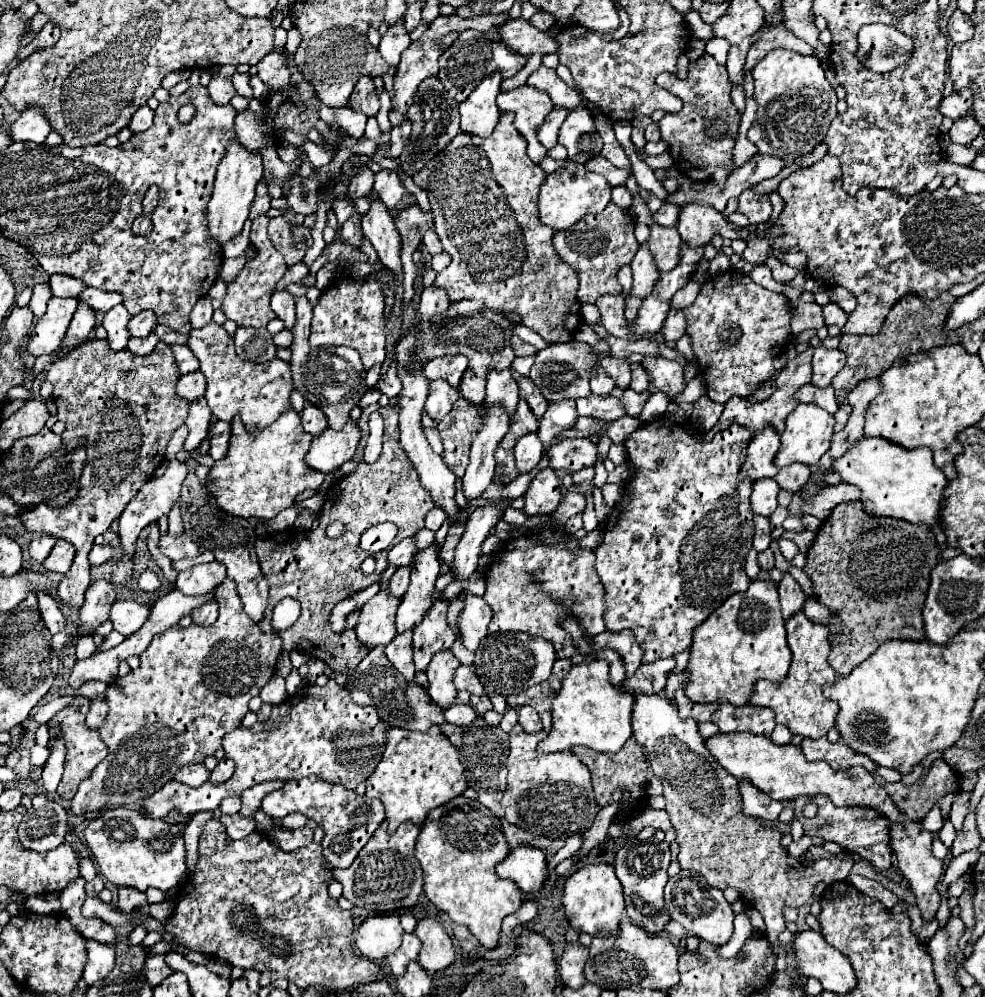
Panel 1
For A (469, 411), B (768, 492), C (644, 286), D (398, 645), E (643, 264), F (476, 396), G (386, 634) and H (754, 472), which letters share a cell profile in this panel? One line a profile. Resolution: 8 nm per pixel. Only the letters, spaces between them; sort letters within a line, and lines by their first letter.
A
B
C E
D
F
G
H

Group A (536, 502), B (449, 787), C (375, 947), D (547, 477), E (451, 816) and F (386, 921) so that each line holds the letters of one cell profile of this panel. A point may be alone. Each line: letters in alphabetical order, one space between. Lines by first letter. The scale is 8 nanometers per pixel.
A D
B
C F
E

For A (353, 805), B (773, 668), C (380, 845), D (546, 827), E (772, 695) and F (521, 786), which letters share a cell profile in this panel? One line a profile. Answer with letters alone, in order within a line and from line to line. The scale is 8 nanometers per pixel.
A
B
C
D F
E

